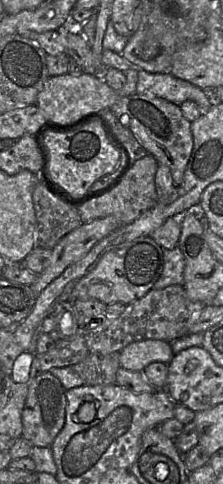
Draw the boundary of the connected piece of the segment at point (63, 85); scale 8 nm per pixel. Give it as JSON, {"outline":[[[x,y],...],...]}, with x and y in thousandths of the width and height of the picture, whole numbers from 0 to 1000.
{"outline":[[[596,136],[561,147],[556,155],[565,169],[538,186],[493,182],[453,155],[372,151],[359,157],[323,157],[314,153],[224,157],[197,169],[188,186],[170,192],[157,217],[193,231],[211,248],[287,258],[413,238],[457,238],[457,229],[493,225],[543,202],[610,192],[619,140]]]}

